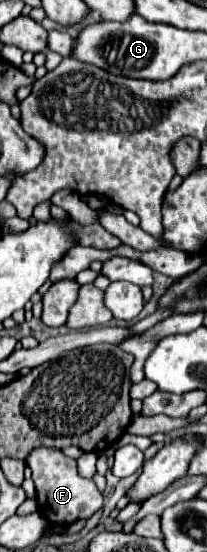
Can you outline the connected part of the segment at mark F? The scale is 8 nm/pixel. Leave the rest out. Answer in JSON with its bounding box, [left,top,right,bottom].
[27,448,103,524]

